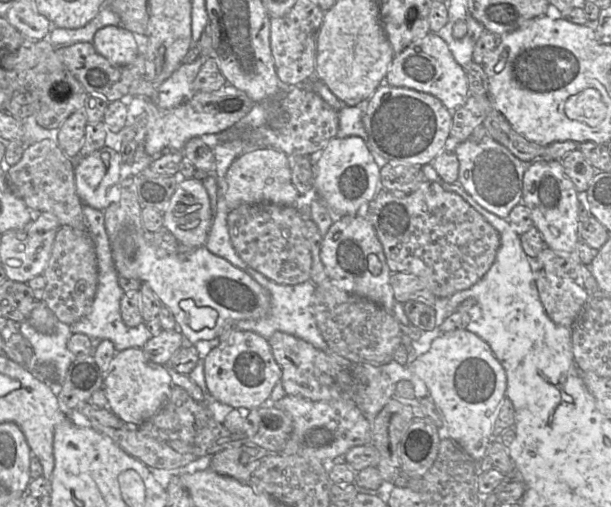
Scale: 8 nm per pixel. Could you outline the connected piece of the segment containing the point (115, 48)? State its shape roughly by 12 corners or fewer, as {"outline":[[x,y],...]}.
{"outline":[[120,25],[99,29],[92,43],[114,66],[138,54],[133,33]]}

